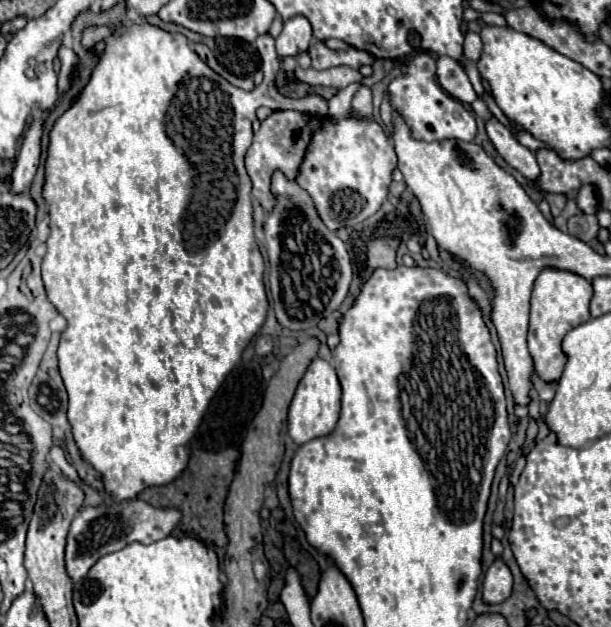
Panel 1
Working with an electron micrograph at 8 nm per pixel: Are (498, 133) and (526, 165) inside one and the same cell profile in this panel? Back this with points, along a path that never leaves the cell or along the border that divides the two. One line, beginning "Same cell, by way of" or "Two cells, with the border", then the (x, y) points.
Same cell, by way of (506, 154)

